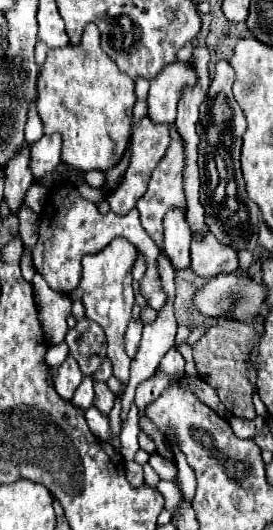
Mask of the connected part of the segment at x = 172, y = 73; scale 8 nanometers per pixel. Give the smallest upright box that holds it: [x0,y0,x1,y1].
[147,61,197,123]

